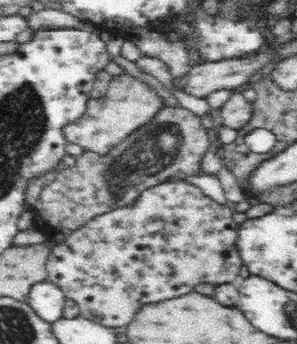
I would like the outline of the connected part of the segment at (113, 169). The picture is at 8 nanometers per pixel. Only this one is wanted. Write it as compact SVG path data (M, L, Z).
M179 104L173 107L170 105L164 107L148 126L139 128L129 136L128 140L107 155L102 156L85 151L78 156L77 164L74 167L54 172L54 178L48 181L50 184L47 182L42 186L40 202L34 205L35 226L38 230L44 231L49 240L62 241L72 231L79 229L95 216L134 201L134 198L144 189L152 188L165 180L176 180L176 176L184 177L194 174L198 170L196 164L202 154L214 146L212 132L204 128L200 117L190 110L180 107Z

